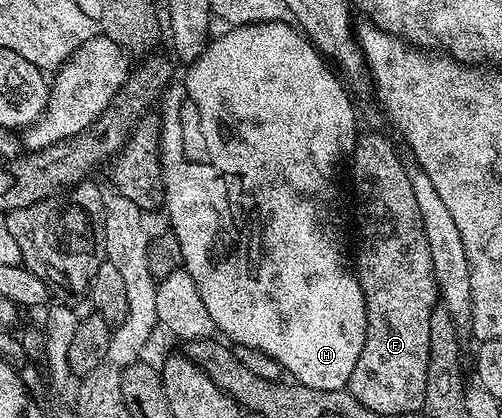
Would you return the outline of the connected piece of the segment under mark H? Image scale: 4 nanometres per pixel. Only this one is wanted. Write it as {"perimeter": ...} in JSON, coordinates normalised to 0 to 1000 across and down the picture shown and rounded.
{"perimeter":[[[576,50],[500,53],[496,62],[468,62],[452,74],[434,93],[428,89],[412,98],[404,129],[369,160],[371,237],[355,263],[355,282],[321,294],[323,419],[331,452],[327,512],[339,519],[337,548],[359,574],[367,644],[375,660],[382,660],[382,670],[390,670],[390,689],[398,689],[398,708],[414,734],[414,756],[422,756],[426,787],[436,801],[452,799],[442,804],[460,821],[476,818],[498,837],[532,847],[578,892],[572,897],[584,911],[614,928],[685,933],[695,926],[709,861],[717,861],[717,833],[725,833],[729,720],[711,653],[699,629],[697,636],[689,629],[689,608],[673,572],[673,541],[665,533],[665,481],[673,474],[673,455],[665,447],[665,404],[681,376],[687,380],[705,366],[705,344],[717,328],[713,282],[705,275],[695,220],[681,208],[683,189],[659,165],[625,103],[606,96],[604,84]]]}

